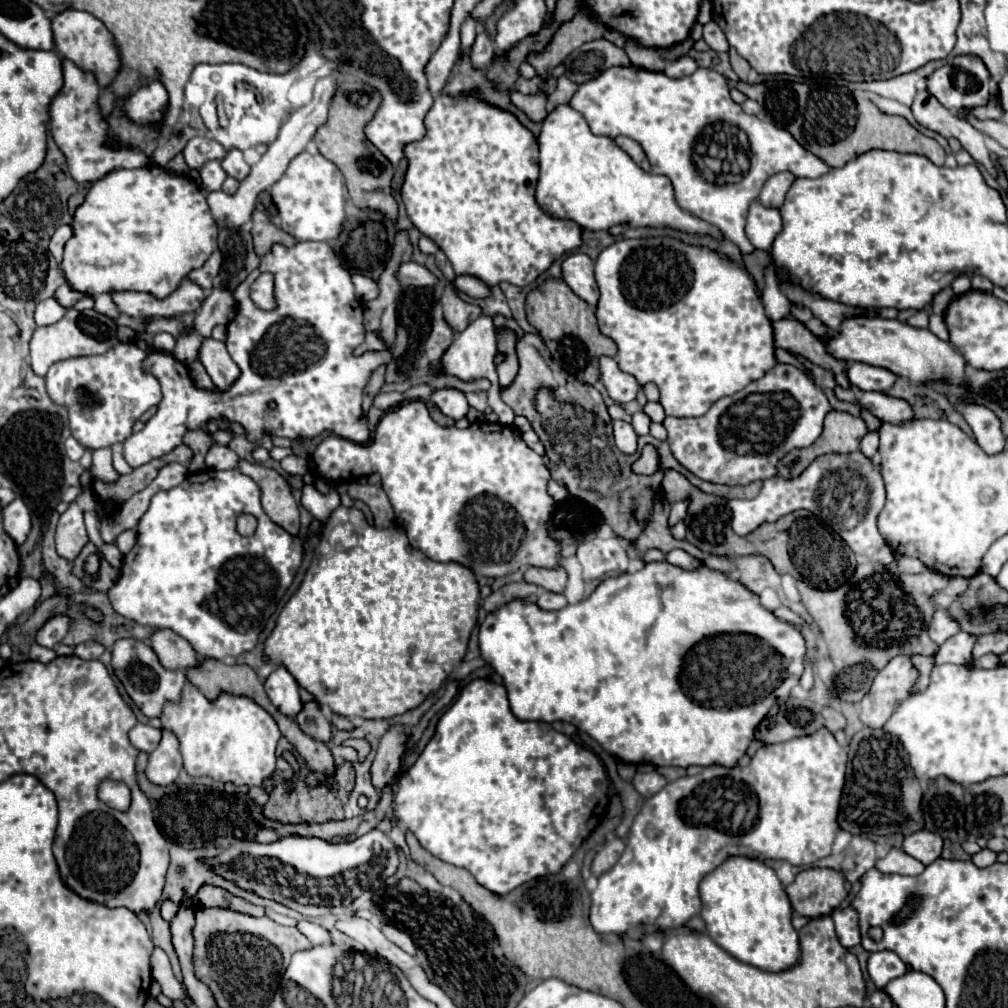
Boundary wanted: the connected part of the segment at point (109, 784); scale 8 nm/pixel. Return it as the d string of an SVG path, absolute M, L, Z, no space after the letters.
M104 780L98 788L98 797L102 802L106 802L110 808L120 810L120 812L128 812L130 808L130 790L126 784L122 782L114 782L114 780Z

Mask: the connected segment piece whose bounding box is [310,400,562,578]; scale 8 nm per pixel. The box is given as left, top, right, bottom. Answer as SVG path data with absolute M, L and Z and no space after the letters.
M412 400L386 412L368 444L356 444L340 436L324 438L310 458L316 476L338 486L360 476L380 474L386 496L394 508L396 524L404 528L410 544L436 562L458 562L476 576L498 578L518 570L518 566L554 568L560 560L560 542L548 536L548 520L554 508L546 492L550 472L542 456L532 452L512 426L474 422L468 430L436 424L422 400Z

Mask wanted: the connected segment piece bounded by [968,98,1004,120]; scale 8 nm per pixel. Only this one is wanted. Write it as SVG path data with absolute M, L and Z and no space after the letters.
M992 98L990 100L990 104L986 104L986 106L982 106L982 108L974 108L974 110L968 110L970 114L974 114L976 118L998 118L998 116L1002 116L1004 114L1004 110L1000 108L1000 104Z

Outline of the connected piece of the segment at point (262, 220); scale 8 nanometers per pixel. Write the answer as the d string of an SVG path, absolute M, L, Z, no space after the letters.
M254 212L252 214L252 240L254 240L254 250L258 256L264 256L270 252L272 244L284 244L284 246L292 246L296 244L296 240L292 236L288 236L288 232L280 230L278 226L274 226L268 216L264 212Z

